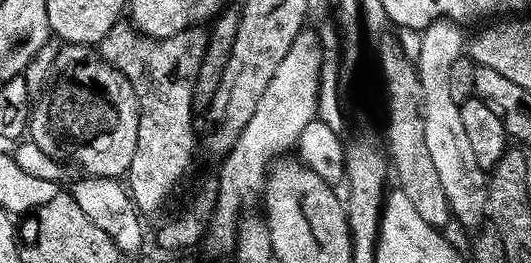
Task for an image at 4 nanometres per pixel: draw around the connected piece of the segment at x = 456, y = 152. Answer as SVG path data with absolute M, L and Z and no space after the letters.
M440 18L429 24L421 32L420 38L423 39L419 42L419 55L414 55L413 61L422 85L426 147L429 148L430 158L437 168L438 177L448 198L451 217L463 226L478 227L478 222L482 223L487 213L489 174L480 168L473 156L473 147L461 120L460 103L453 100L449 89L449 68L453 68L453 64L457 64L457 60L465 54L463 30L460 23L452 22L448 18Z

